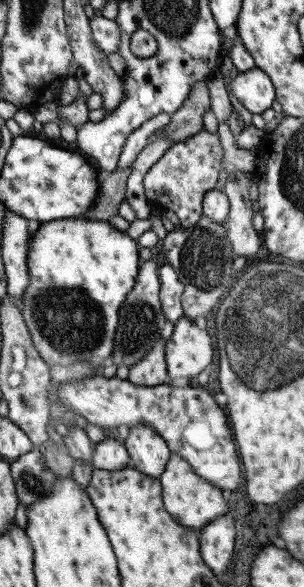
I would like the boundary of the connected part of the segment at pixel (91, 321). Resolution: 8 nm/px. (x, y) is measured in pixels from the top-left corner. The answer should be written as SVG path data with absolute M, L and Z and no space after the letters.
M62 218L49 222L39 222L35 225L35 232L27 239L26 265L27 265L27 286L23 289L19 297L19 311L23 317L25 326L29 331L32 346L38 352L38 355L47 363L47 365L59 365L60 367L70 367L79 361L87 361L91 367L102 368L105 359L111 356L113 352L112 337L114 337L117 328L118 305L126 297L128 291L132 289L138 269L138 250L139 247L134 239L129 238L125 232L114 229L107 221L89 220L86 218Z

